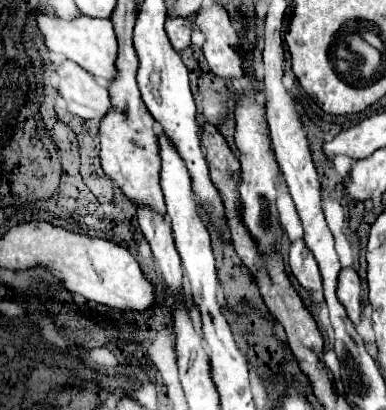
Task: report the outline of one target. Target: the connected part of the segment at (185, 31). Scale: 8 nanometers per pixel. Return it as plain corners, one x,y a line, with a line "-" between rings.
167,18
165,32
171,40
171,46
181,52
191,44
191,20
189,18

